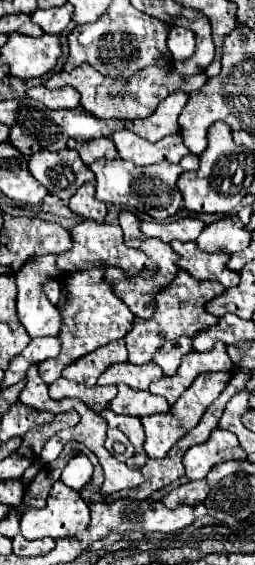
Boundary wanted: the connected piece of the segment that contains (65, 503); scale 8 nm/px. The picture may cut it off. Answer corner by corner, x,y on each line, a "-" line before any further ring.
62,482
50,490
46,508
26,508
20,516
20,532
28,540
36,538
68,538
88,528
88,506
78,492

